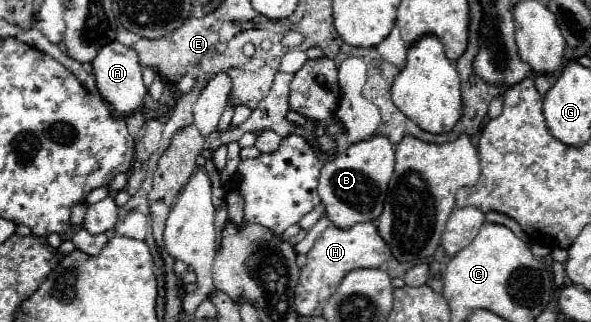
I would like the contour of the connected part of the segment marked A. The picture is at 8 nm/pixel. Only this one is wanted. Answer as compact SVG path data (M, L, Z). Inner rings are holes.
M111 41L109 45L103 45L99 49L97 57L93 59L93 71L95 71L95 81L97 81L97 87L103 95L103 99L113 105L115 117L127 117L143 107L147 89L143 85L137 53L131 47L125 47L119 41Z

